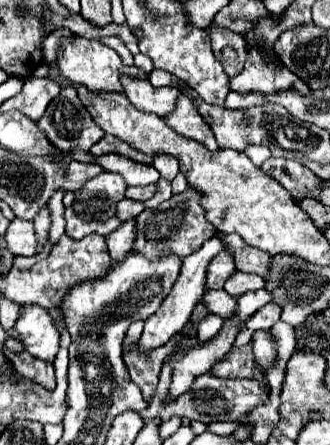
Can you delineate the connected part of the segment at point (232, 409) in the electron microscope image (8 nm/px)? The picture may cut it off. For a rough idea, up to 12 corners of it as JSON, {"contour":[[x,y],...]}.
{"contour":[[179,351],[162,366],[143,420],[231,422],[269,398],[257,380],[205,372],[164,403]]}

